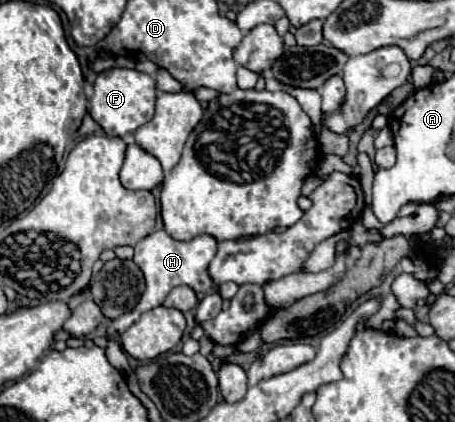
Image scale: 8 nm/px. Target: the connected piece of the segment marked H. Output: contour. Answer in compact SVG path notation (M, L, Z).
M156 231L148 235L146 239L142 239L134 247L134 261L144 273L146 291L142 293L138 305L130 313L124 313L122 317L108 321L108 327L106 327L108 337L116 337L124 333L144 311L150 311L162 305L162 297L166 297L178 285L188 285L192 289L210 289L212 279L208 275L208 263L214 259L214 253L216 253L216 241L210 235L198 235L192 241L174 241L166 231Z

